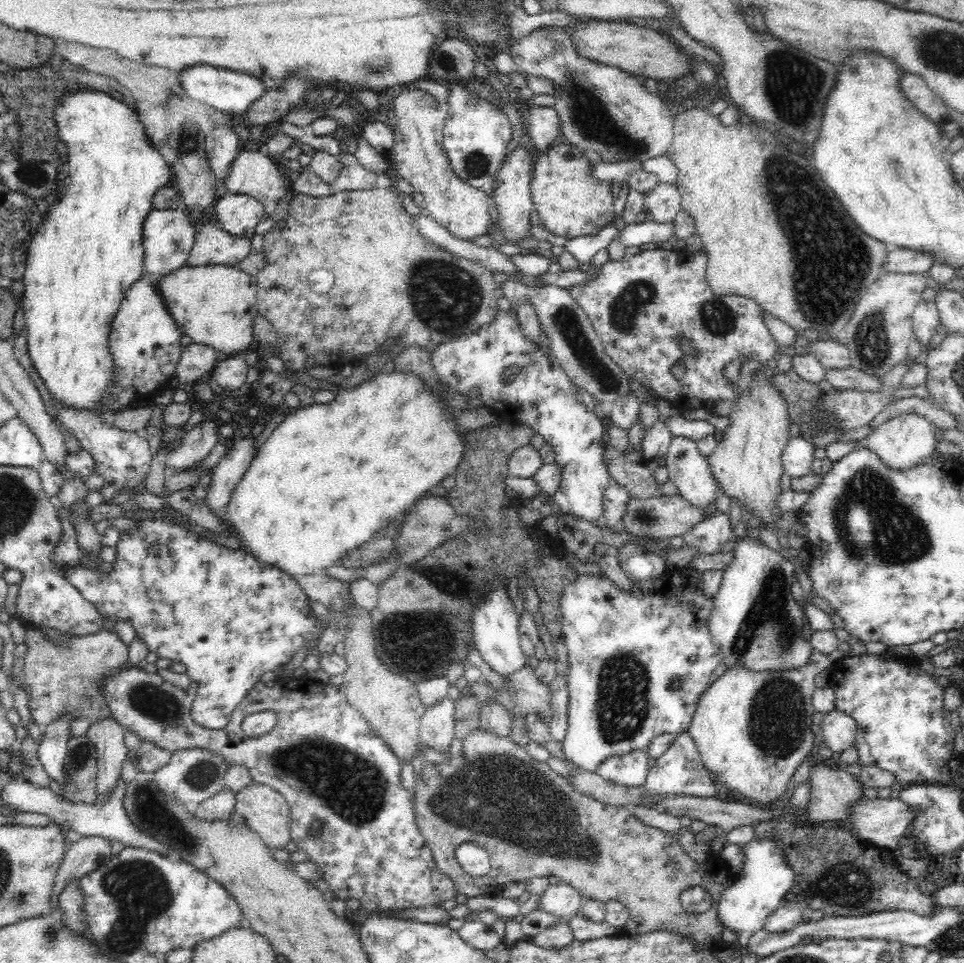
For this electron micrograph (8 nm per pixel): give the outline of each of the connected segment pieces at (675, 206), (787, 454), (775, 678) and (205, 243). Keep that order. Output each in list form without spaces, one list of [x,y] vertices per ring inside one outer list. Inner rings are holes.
[[[658,183],[652,191],[644,195],[646,220],[657,224],[672,223],[681,208],[680,191],[676,184]]]
[[[790,438],[782,451],[781,458],[785,473],[792,479],[802,478],[813,473],[815,449],[805,438]]]
[[[838,649],[828,654],[814,651],[809,663],[805,667],[800,667],[793,671],[770,671],[769,673],[754,673],[754,671],[746,671],[744,667],[738,667],[738,665],[736,665],[733,669],[726,671],[722,676],[720,676],[720,678],[718,678],[710,688],[708,687],[706,689],[706,693],[697,704],[693,720],[688,728],[688,733],[693,738],[693,741],[697,746],[700,759],[702,759],[702,765],[704,765],[706,773],[710,774],[710,779],[713,780],[714,785],[716,783],[720,783],[729,790],[728,794],[730,794],[730,796],[740,794],[740,796],[748,798],[748,800],[754,800],[754,802],[762,804],[762,808],[775,808],[776,806],[782,805],[790,794],[788,793],[790,791],[787,786],[788,782],[790,782],[790,778],[792,778],[792,775],[794,774],[794,771],[798,766],[800,766],[802,760],[806,758],[806,754],[816,749],[814,735],[812,735],[812,729],[810,729],[810,724],[812,724],[812,718],[815,712],[811,701],[812,694],[814,694],[814,690],[816,688],[814,685],[814,676],[816,676],[818,672],[830,669],[833,664],[838,662],[842,657],[842,653]]]
[[[220,225],[200,226],[188,257],[191,267],[226,265],[236,267],[251,252],[251,240],[228,235]]]

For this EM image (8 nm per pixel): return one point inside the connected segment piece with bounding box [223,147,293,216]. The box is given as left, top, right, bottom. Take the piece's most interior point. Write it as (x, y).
(253, 173)

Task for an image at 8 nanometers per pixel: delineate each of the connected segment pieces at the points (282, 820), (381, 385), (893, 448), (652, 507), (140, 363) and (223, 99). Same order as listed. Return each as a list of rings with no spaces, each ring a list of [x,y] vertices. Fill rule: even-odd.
[[[252,783],[244,790],[237,792],[234,800],[234,808],[228,816],[228,821],[234,825],[246,825],[248,829],[254,831],[262,842],[270,849],[272,854],[276,850],[284,850],[291,841],[290,809],[285,798],[280,793],[274,791],[273,788],[265,784]]]
[[[395,370],[390,374],[379,374],[354,389],[344,390],[342,394],[338,394],[333,401],[327,404],[315,402],[314,406],[308,405],[298,409],[293,414],[288,414],[274,430],[272,436],[259,447],[258,454],[252,460],[248,471],[234,486],[226,509],[214,514],[228,525],[228,533],[236,538],[239,544],[238,549],[252,555],[263,565],[276,568],[294,579],[299,576],[322,573],[325,569],[340,564],[340,560],[345,554],[366,544],[390,521],[397,519],[423,498],[430,488],[436,488],[436,484],[440,484],[447,477],[452,477],[457,470],[458,462],[465,450],[465,441],[461,438],[461,432],[456,428],[454,420],[448,419],[448,415],[444,413],[443,402],[443,398],[430,393],[430,389],[418,377]]]
[[[914,413],[903,414],[896,418],[890,419],[880,425],[879,428],[872,431],[866,439],[852,443],[850,441],[838,442],[830,444],[830,448],[826,448],[826,458],[833,463],[841,460],[844,456],[848,456],[850,452],[866,448],[874,452],[879,460],[891,470],[896,472],[904,472],[922,466],[924,462],[932,460],[936,454],[937,442],[935,440],[934,428],[927,419]]]
[[[662,494],[654,497],[640,499],[630,497],[626,504],[626,511],[622,516],[623,528],[626,532],[633,534],[636,537],[645,536],[653,539],[666,539],[672,536],[683,536],[696,523],[699,523],[705,511],[689,504],[682,496],[664,496]]]
[[[158,275],[140,276],[126,291],[111,324],[109,349],[117,368],[117,379],[109,388],[111,395],[105,404],[109,412],[129,408],[138,402],[151,405],[157,397],[166,397],[169,393],[166,385],[175,376],[176,364],[181,358],[183,332],[166,308],[158,281]]]
[[[198,64],[196,66],[186,66],[178,71],[176,81],[180,89],[184,91],[186,97],[199,103],[212,106],[230,116],[230,118],[239,120],[244,118],[244,113],[248,107],[265,92],[261,79],[256,78],[244,71],[235,71],[234,69],[218,68],[209,64]]]

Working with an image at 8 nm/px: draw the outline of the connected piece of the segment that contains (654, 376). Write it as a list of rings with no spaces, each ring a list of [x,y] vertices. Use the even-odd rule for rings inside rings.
[[[676,245],[667,246],[664,248],[654,249],[654,250],[638,250],[639,254],[634,256],[625,256],[623,261],[611,261],[604,263],[602,268],[596,275],[596,278],[588,280],[586,284],[580,284],[575,286],[570,286],[568,291],[570,291],[570,296],[584,309],[584,312],[589,316],[592,326],[596,331],[596,334],[600,337],[602,341],[604,350],[606,354],[627,374],[630,380],[638,381],[639,384],[643,386],[646,392],[650,395],[654,395],[656,399],[666,401],[670,403],[672,408],[676,408],[682,412],[688,410],[700,410],[703,408],[706,411],[712,412],[713,407],[720,400],[727,400],[728,402],[734,402],[742,396],[742,389],[738,382],[730,381],[724,373],[724,369],[727,364],[730,364],[733,360],[746,358],[747,362],[749,360],[758,360],[765,368],[767,368],[766,362],[773,358],[774,354],[777,352],[777,344],[768,327],[765,325],[765,320],[763,319],[762,309],[754,303],[753,300],[744,298],[738,295],[720,295],[715,296],[711,291],[710,285],[705,280],[705,272],[707,271],[707,256],[704,250],[690,252],[682,247]],[[684,339],[690,341],[690,347],[692,347],[692,354],[687,354],[679,348],[679,340]],[[680,358],[685,360],[687,371],[686,376],[682,380],[674,380],[674,376],[670,373],[670,366]]]

